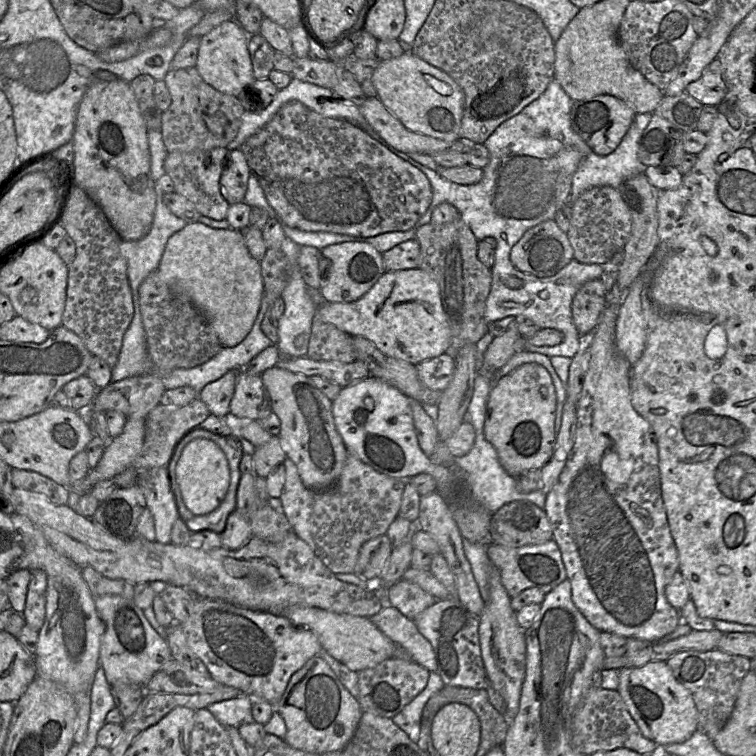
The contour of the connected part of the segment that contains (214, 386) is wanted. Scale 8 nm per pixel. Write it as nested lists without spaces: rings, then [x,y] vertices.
[[[229,370],[200,391],[198,397],[206,404],[211,414],[218,417],[230,417],[230,402],[235,391],[239,370]]]

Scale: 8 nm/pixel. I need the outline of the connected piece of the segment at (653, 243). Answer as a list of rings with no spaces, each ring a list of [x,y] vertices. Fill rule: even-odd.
[[[645,173],[629,178],[617,189],[631,214],[631,232],[622,250],[622,260],[615,269],[616,288],[620,293],[625,294],[656,250],[658,244],[657,205],[661,191],[649,182]]]

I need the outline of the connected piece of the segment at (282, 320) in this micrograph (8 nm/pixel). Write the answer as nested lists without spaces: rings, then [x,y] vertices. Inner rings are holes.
[[[286,236],[280,248],[286,255],[289,263],[291,264],[289,282],[281,294],[281,298],[284,300],[285,303],[285,310],[282,316],[278,319],[278,341],[277,344],[275,344],[278,347],[281,355],[284,357],[301,357],[307,355],[312,328],[312,320],[318,307],[314,304],[308,294],[308,286],[306,285],[301,275],[300,268],[297,264],[297,259],[301,246],[303,245],[298,245]],[[298,335],[303,336],[303,344],[299,348],[295,347],[294,344],[294,339]]]

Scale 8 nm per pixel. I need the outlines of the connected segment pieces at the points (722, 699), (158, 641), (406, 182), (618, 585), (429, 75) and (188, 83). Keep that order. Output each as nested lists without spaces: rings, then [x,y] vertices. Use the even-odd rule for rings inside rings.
[[[718,649],[712,651],[687,651],[670,657],[666,664],[674,677],[686,687],[698,712],[698,731],[711,740],[729,720],[741,682],[751,670],[751,660],[740,655],[731,655]]]
[[[104,595],[96,597],[94,602],[97,613],[105,625],[100,643],[99,666],[103,667],[107,682],[110,686],[115,683],[145,686],[172,658],[166,639],[152,628],[143,610],[135,605],[133,599]]]
[[[298,100],[283,104],[269,122],[241,145],[240,150],[277,219],[290,228],[357,237],[408,231],[432,202],[430,181],[421,170],[390,152],[360,127],[345,119],[323,117]]]
[[[609,301],[594,332],[585,340],[590,358],[577,400],[575,440],[557,481],[546,493],[544,511],[571,583],[573,603],[587,621],[600,631],[657,641],[681,622],[679,611],[665,596],[665,587],[679,568],[679,558],[661,495],[656,436],[651,424],[631,404],[632,365],[615,347],[618,307]]]
[[[405,52],[398,58],[380,61],[372,76],[377,97],[410,131],[453,142],[460,138],[465,102],[461,87],[443,70]]]
[[[196,67],[170,69],[164,81],[171,95],[170,106],[163,111],[161,133],[167,152],[173,151],[210,151],[214,148],[227,147],[236,137],[241,117],[245,111],[237,96],[222,93],[207,84]]]

